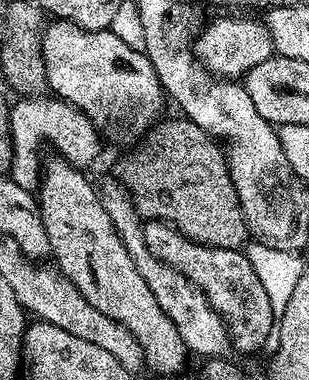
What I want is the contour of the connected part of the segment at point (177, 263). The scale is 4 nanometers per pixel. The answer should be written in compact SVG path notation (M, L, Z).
M146 220L143 227L143 238L147 242L147 250L152 256L160 257L161 248L165 248L164 263L175 271L182 272L205 295L209 305L220 314L221 320L225 324L228 343L232 347L234 344L241 352L257 352L268 340L270 343L275 332L275 314L271 310L267 290L263 290L263 282L259 282L259 274L255 274L244 251L236 248L208 248L202 244L195 244L192 240L188 240L178 228L172 228L170 224L164 224L161 220Z

